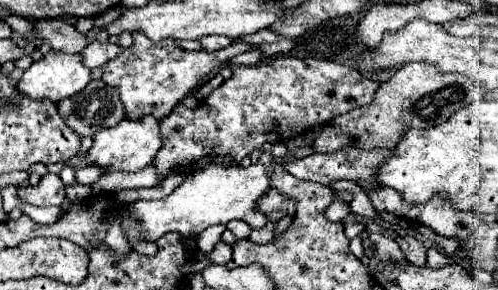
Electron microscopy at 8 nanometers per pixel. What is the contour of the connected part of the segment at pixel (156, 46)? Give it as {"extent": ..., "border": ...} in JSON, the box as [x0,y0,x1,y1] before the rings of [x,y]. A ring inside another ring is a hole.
{"extent":[101,33,253,119],"border":[[[133,33],[133,45],[129,49],[123,49],[115,59],[103,65],[101,79],[119,91],[129,119],[137,119],[141,115],[163,119],[177,103],[185,99],[189,91],[205,83],[215,69],[223,67],[235,55],[251,49],[253,45],[245,41],[235,41],[233,45],[219,51],[183,51],[175,45],[173,39],[149,41],[145,33]]]}

